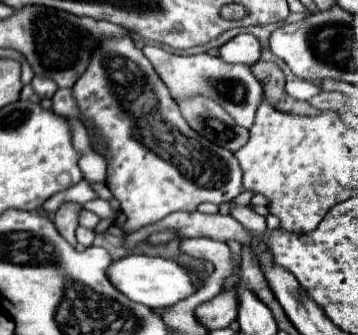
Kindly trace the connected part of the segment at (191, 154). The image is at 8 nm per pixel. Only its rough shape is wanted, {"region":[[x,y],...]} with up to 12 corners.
{"region":[[132,37],[72,91],[132,233],[242,193]]}

